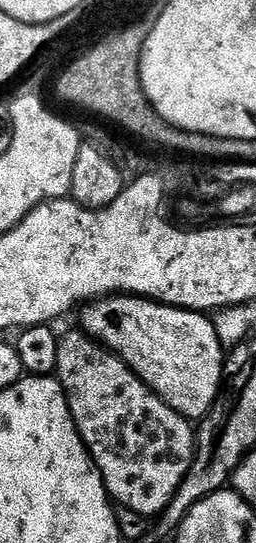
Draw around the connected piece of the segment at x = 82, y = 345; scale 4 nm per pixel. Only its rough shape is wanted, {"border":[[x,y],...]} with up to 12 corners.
{"border":[[74,329],[54,377],[119,506],[154,519],[196,427]]}

